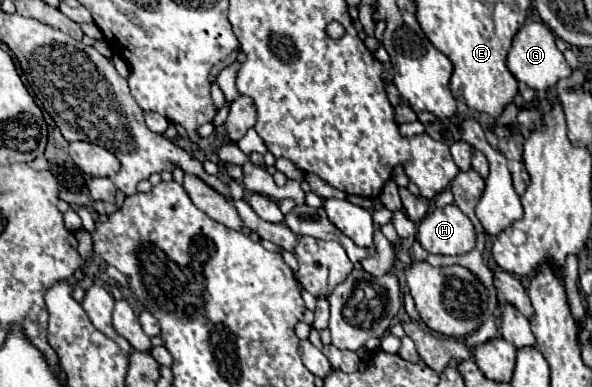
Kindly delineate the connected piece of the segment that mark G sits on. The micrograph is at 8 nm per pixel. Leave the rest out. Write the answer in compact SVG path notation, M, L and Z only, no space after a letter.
M527 21L517 31L517 35L513 39L513 47L507 57L507 67L515 75L517 81L523 81L527 87L533 87L535 91L551 89L557 81L567 79L571 75L571 67L567 65L563 53L557 49L551 29L539 21Z

